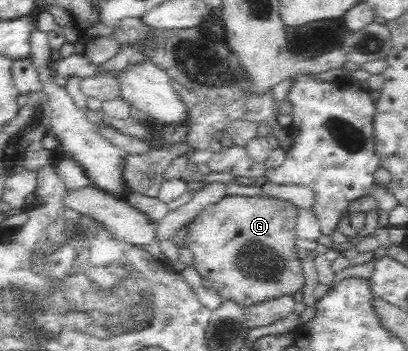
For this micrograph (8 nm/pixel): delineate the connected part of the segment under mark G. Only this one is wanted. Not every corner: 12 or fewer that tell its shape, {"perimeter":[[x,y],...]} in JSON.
{"perimeter":[[228,195],[186,226],[192,266],[245,308],[293,295],[297,207]]}

